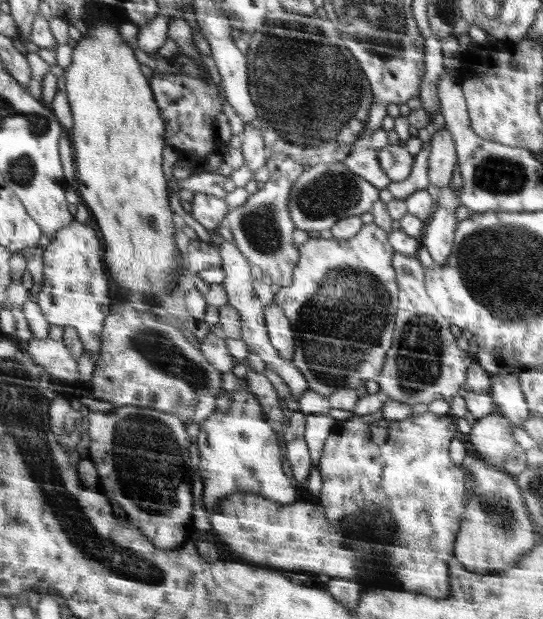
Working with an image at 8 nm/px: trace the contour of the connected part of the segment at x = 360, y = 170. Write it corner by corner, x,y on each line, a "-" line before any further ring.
370,145
360,146
358,151
354,151
353,154
349,154
348,158
344,159
343,165
351,173
358,174
381,190
386,188
392,180
383,173
383,169
379,165
377,152
378,150

